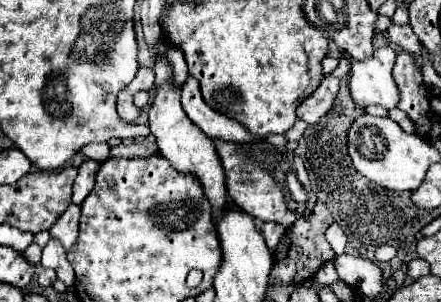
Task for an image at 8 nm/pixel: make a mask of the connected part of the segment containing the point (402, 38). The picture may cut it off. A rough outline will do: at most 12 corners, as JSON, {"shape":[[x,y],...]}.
{"shape":[[391,23],[391,41],[415,55],[421,67],[421,43],[410,25]]}

